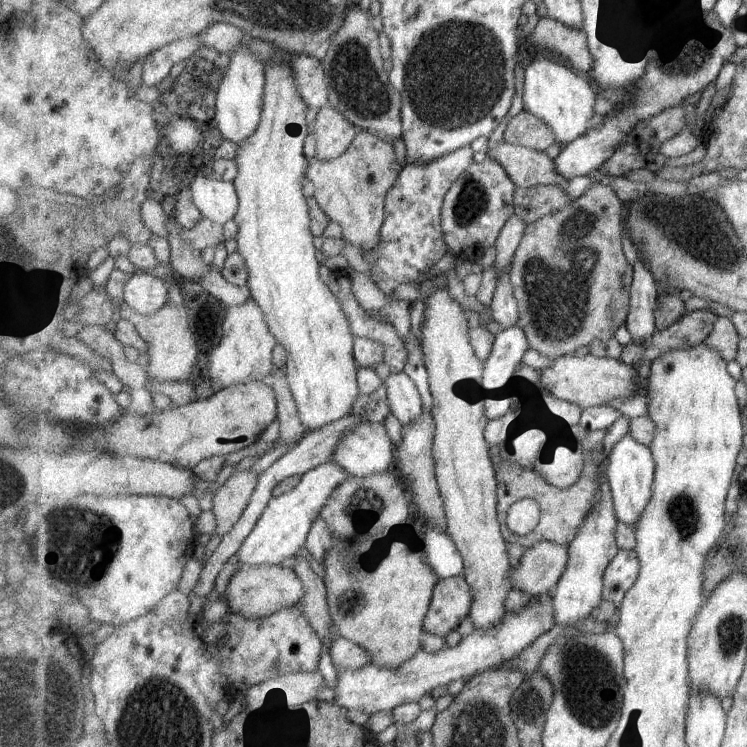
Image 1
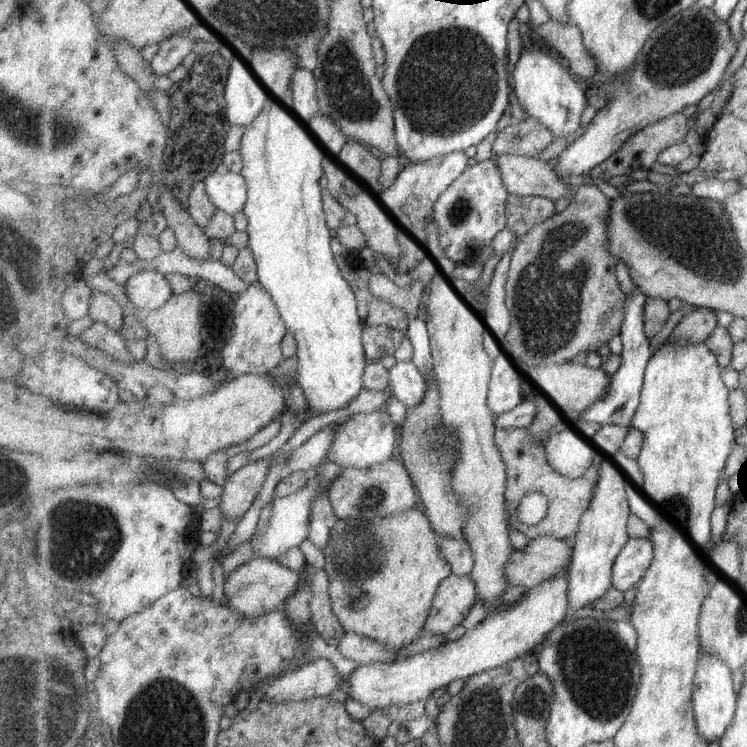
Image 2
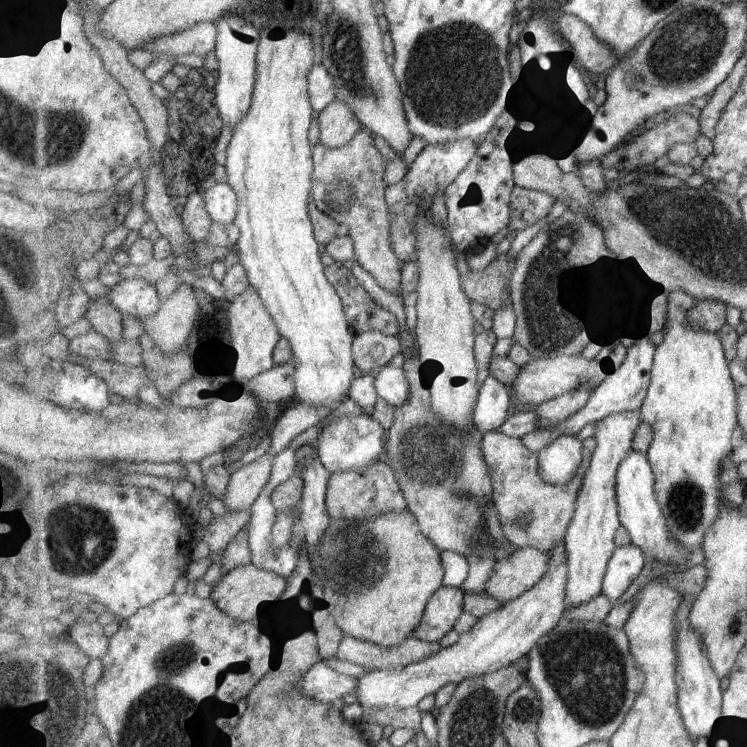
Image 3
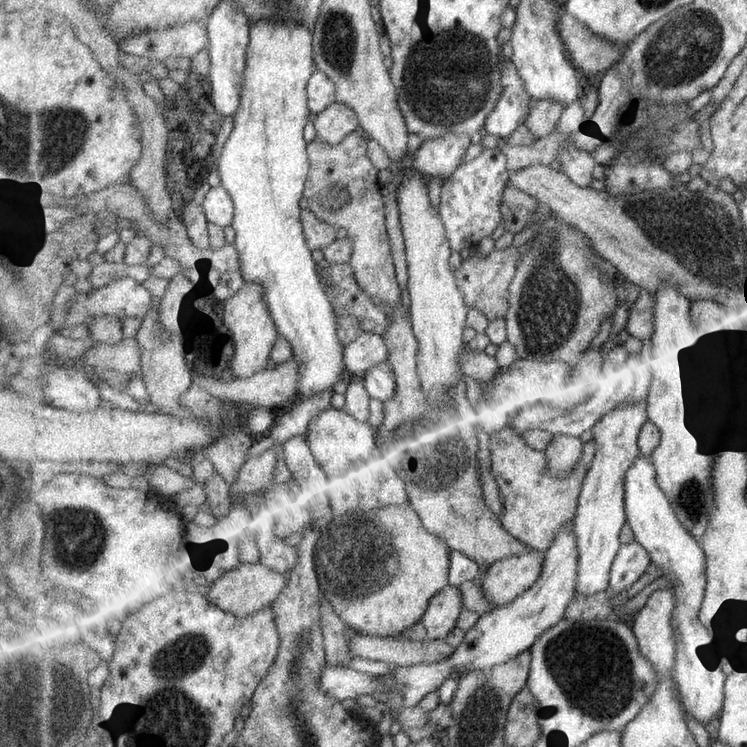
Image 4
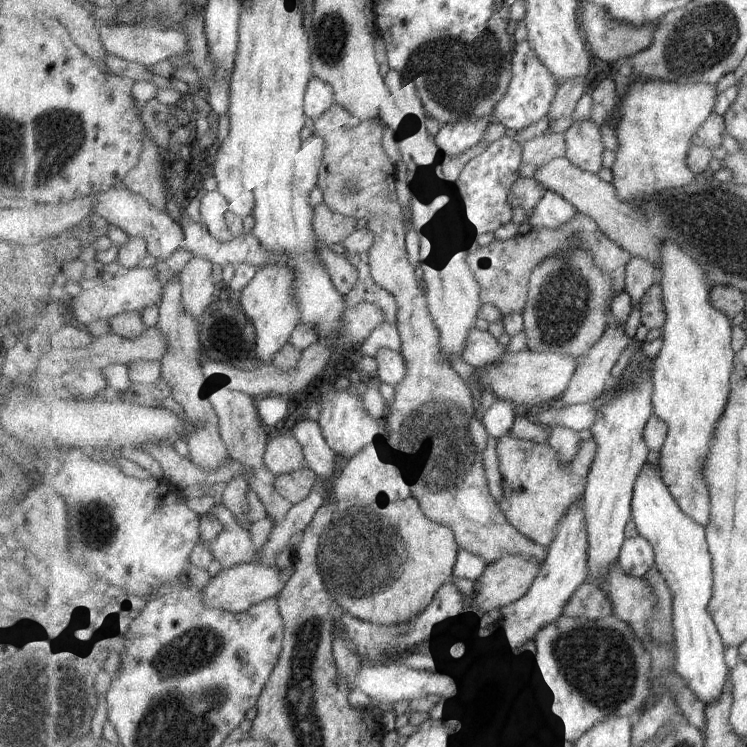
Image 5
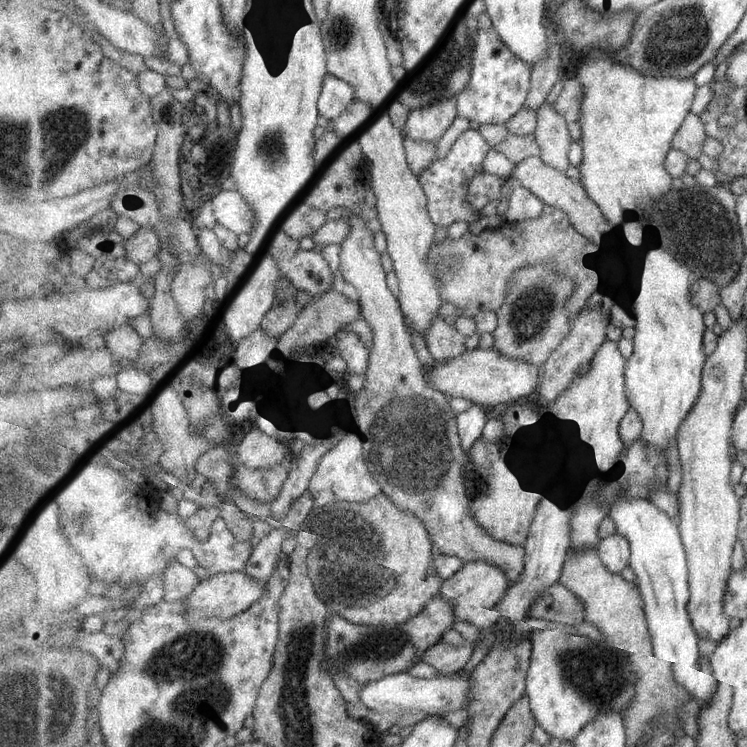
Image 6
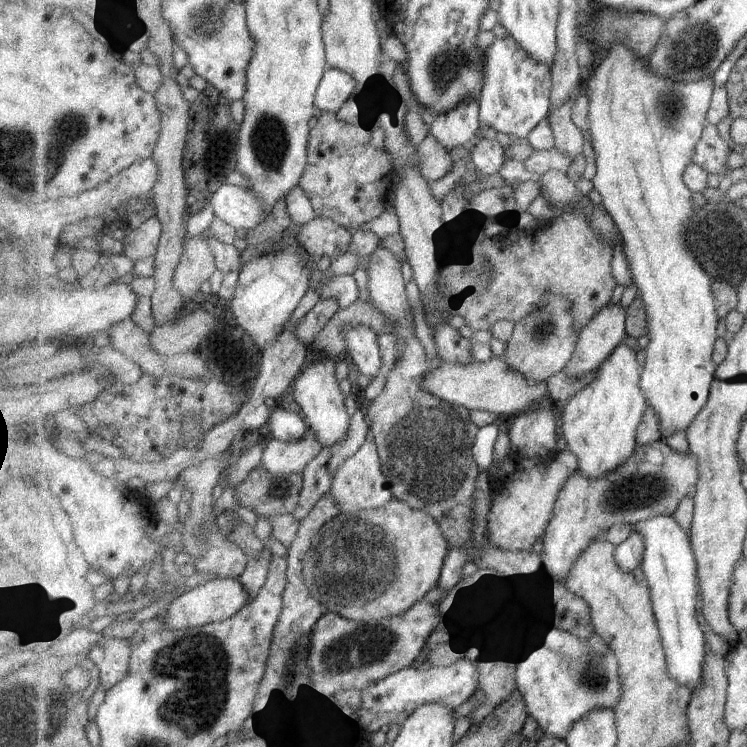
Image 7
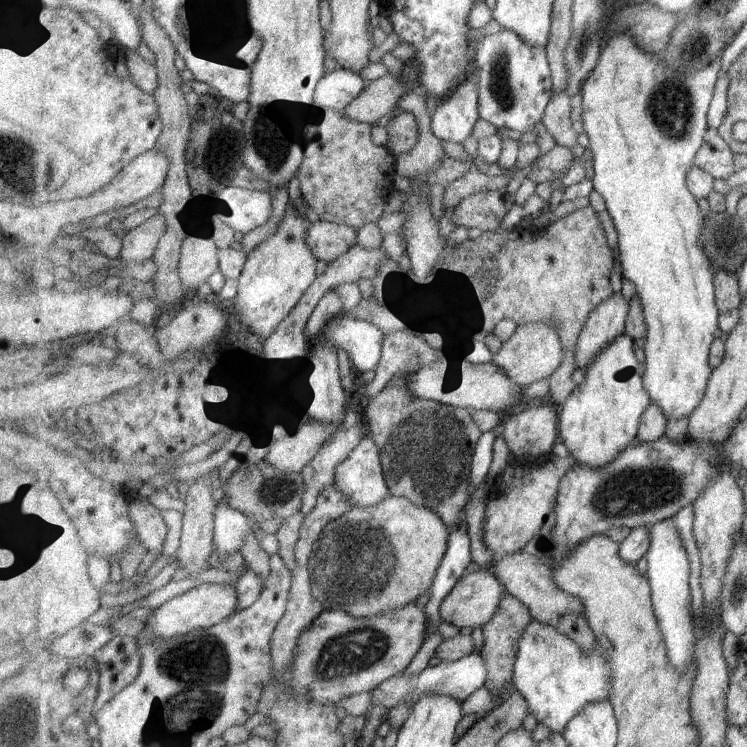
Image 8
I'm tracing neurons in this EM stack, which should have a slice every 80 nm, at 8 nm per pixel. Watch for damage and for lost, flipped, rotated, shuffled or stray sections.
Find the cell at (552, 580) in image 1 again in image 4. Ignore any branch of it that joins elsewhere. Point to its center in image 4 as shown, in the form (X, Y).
(511, 578)

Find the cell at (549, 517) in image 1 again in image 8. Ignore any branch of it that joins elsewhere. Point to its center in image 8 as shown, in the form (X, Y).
(520, 503)

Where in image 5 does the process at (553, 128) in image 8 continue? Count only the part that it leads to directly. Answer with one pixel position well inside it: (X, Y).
(585, 139)

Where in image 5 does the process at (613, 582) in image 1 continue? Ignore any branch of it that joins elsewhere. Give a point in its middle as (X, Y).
(638, 557)

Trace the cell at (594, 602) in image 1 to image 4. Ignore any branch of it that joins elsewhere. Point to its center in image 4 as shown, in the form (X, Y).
(602, 514)

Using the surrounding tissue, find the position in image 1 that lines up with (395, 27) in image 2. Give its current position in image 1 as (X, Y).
(402, 20)

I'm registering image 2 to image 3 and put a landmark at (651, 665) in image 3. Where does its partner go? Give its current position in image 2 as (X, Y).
(662, 655)

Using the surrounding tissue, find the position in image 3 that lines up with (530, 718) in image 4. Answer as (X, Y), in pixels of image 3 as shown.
(525, 720)

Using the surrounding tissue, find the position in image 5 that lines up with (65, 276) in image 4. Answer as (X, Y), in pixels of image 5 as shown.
(59, 281)

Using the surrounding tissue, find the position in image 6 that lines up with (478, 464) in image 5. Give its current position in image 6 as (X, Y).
(451, 462)

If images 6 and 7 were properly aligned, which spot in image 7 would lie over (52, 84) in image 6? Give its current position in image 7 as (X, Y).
(56, 83)

